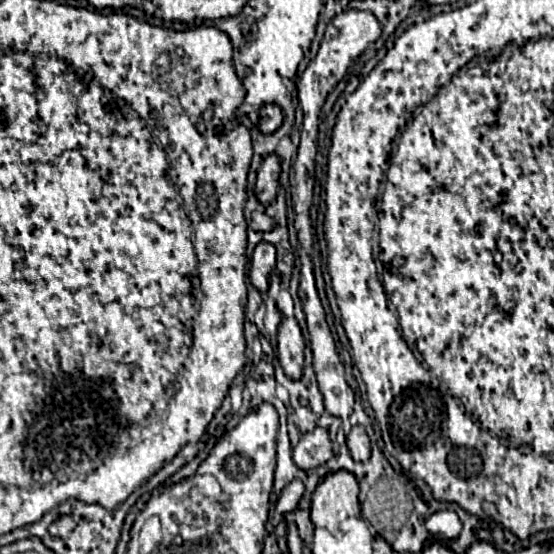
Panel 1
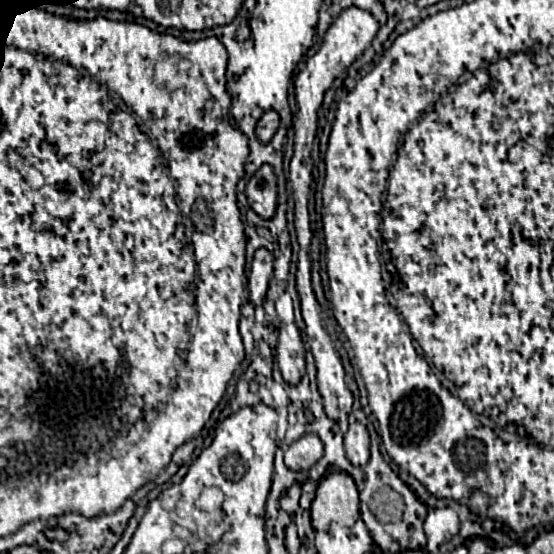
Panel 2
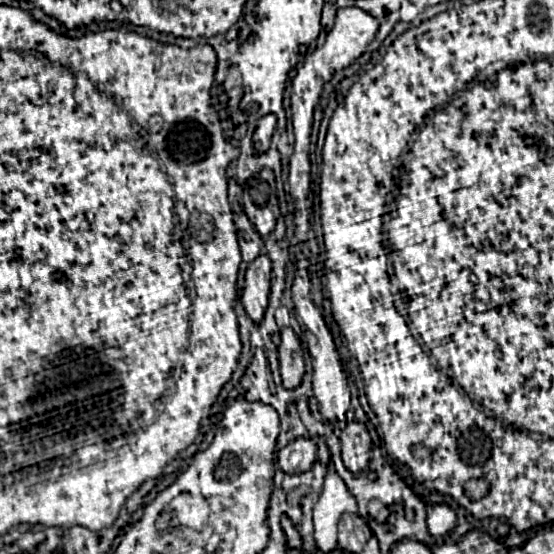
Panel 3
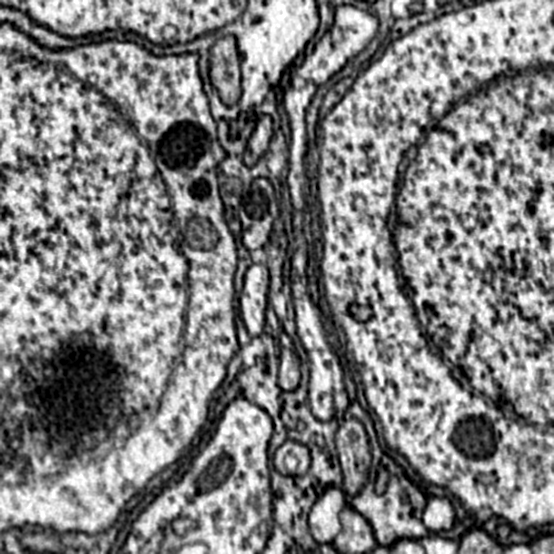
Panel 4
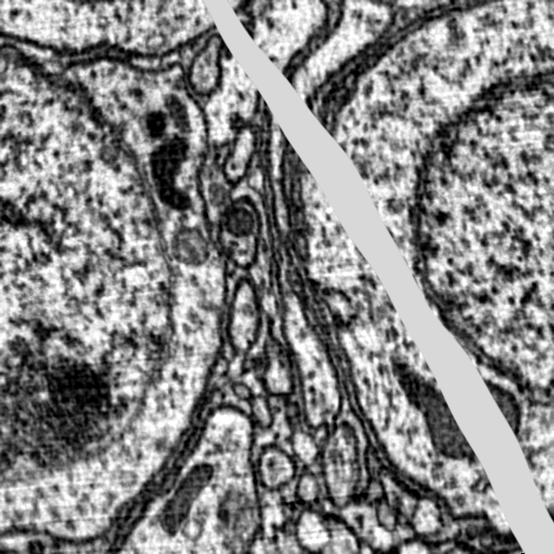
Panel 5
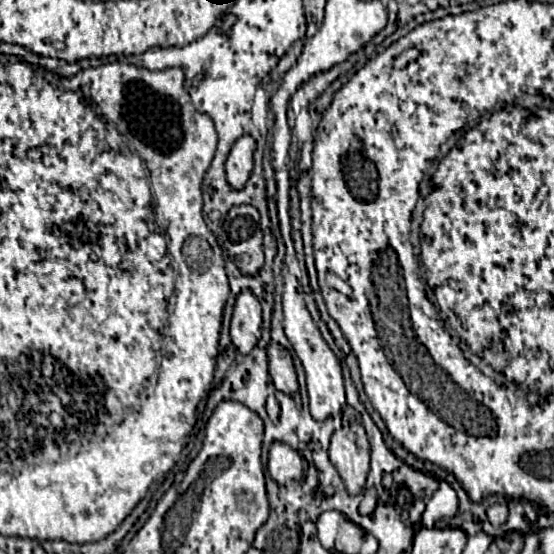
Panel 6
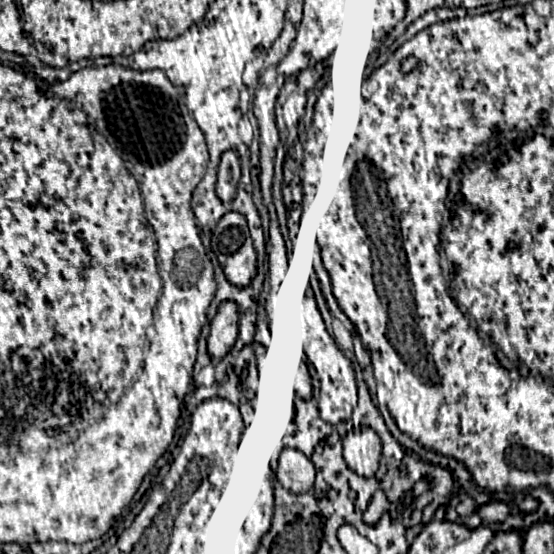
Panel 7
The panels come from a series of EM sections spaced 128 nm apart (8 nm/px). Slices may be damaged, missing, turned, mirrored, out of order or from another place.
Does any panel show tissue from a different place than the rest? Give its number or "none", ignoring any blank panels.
none

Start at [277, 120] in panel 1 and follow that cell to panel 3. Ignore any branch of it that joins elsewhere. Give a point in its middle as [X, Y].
[264, 132]

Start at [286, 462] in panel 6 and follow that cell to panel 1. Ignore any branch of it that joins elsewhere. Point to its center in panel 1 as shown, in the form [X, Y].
[315, 450]

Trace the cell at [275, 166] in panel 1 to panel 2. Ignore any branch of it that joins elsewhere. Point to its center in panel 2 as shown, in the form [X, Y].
[262, 193]

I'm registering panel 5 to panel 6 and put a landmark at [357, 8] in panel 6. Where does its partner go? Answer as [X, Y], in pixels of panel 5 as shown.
[370, 0]

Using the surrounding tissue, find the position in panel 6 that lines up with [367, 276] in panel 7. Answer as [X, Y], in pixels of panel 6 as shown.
[356, 273]

